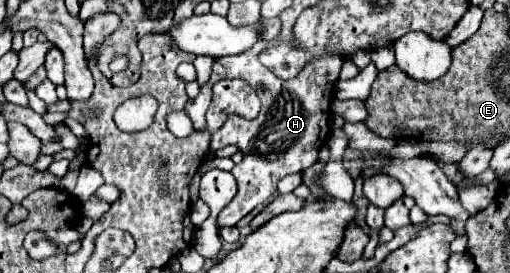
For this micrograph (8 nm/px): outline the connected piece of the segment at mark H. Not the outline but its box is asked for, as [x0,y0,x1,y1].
[187,40,343,226]

